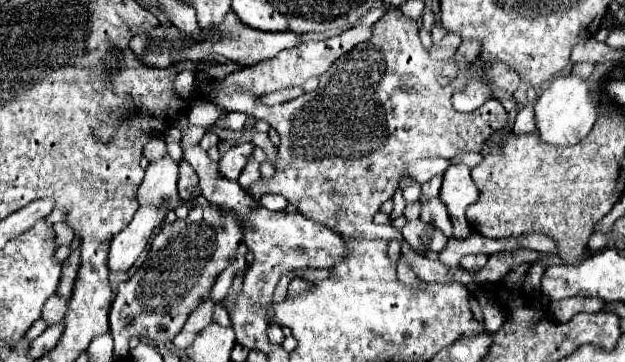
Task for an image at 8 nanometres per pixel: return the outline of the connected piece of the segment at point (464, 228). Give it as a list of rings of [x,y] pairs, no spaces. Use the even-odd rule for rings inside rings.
[[[450,165],[444,173],[440,187],[440,201],[446,205],[448,215],[454,225],[454,237],[464,239],[470,235],[470,225],[466,221],[466,207],[478,201],[478,189],[470,177],[466,165]]]

